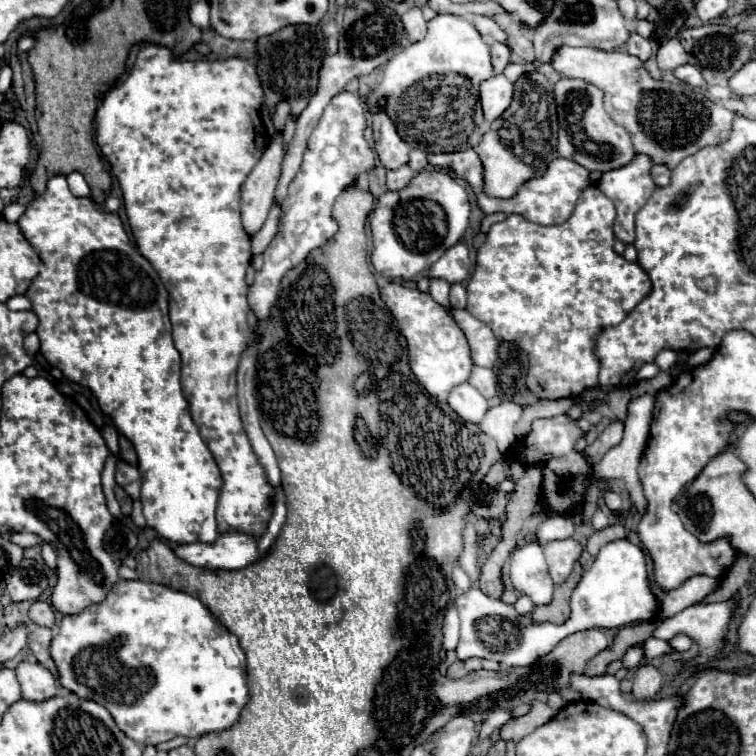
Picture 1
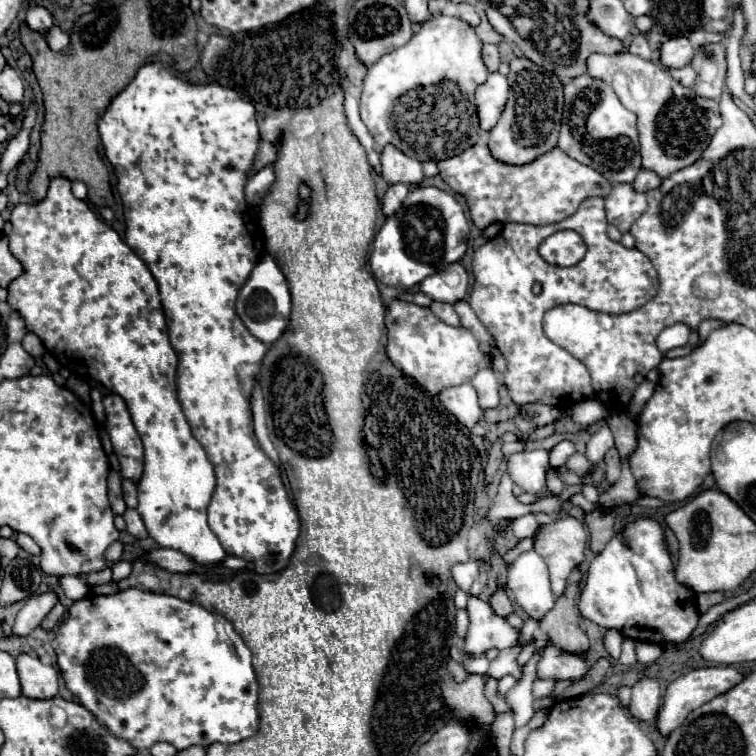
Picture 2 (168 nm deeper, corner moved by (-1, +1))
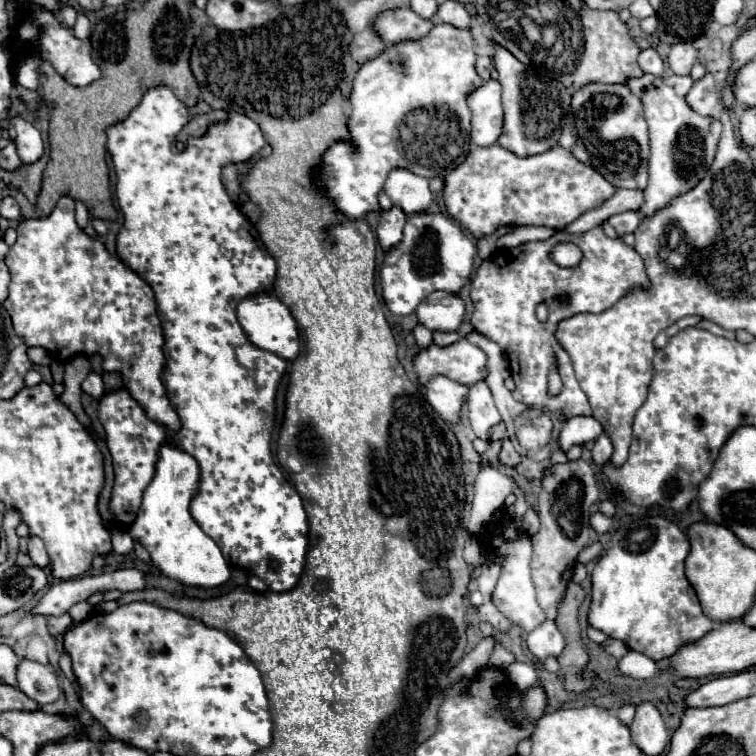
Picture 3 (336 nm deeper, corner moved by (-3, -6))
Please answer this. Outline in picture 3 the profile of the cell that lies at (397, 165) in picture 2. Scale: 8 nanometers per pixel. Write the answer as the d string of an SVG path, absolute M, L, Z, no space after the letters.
M393 169L385 181L385 193L391 197L393 205L401 207L407 215L415 211L427 211L433 193L425 177L417 177L407 169Z

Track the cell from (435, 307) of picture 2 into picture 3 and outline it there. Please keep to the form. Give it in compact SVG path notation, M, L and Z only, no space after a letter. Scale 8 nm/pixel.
M433 331L433 341L437 345L451 345L455 341L459 341L461 335L457 331L449 331L449 333L443 333L443 331Z

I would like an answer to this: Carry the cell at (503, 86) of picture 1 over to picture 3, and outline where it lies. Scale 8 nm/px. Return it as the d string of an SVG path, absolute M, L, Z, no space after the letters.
M491 79L475 89L467 99L473 113L473 143L479 147L489 147L497 141L503 129L503 109L501 109L501 85Z

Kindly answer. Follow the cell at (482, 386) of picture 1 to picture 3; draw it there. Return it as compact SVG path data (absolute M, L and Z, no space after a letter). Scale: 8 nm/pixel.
M479 381L479 383L471 385L471 389L469 389L469 419L471 419L475 433L481 439L487 437L487 431L489 431L487 425L493 427L501 421L501 415L493 403L491 391L485 385L485 381Z

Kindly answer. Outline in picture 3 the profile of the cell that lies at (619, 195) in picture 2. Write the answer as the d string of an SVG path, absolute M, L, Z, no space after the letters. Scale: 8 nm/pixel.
M625 211L625 213L611 215L607 221L619 235L625 235L625 233L633 233L639 227L641 217L637 211Z

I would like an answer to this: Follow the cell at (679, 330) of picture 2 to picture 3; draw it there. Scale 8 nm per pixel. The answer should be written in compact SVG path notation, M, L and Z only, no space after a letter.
M685 317L685 319L681 319L681 321L677 321L675 325L671 325L671 327L667 327L667 329L663 329L657 337L655 337L655 347L657 349L661 349L661 347L665 347L667 343L669 343L669 339L675 335L675 333L679 333L681 329L685 329L685 327L691 327L691 325L697 325L701 319L699 317Z

